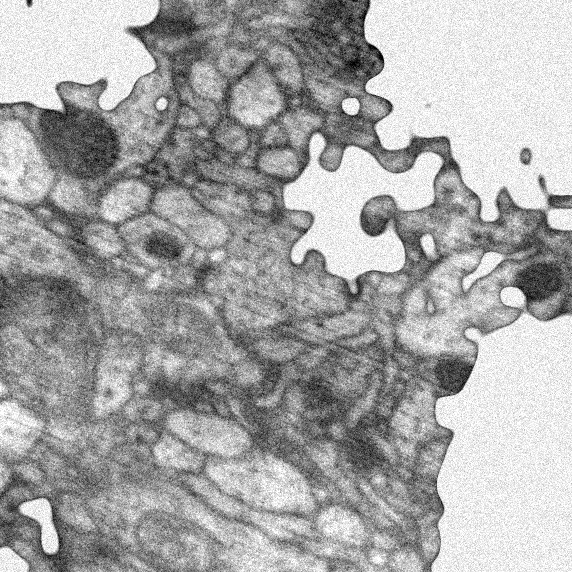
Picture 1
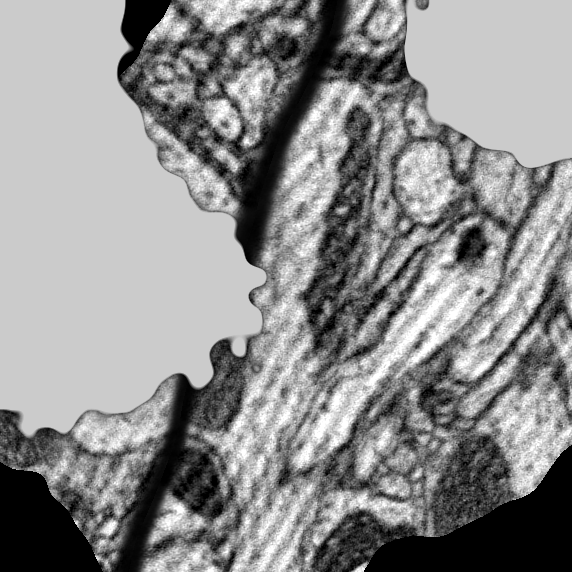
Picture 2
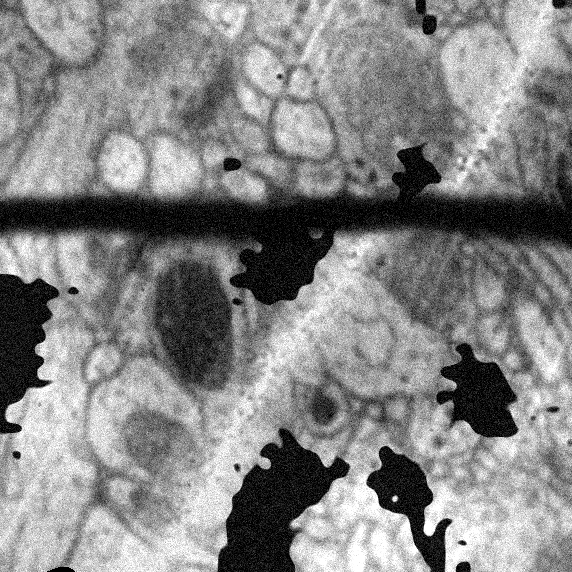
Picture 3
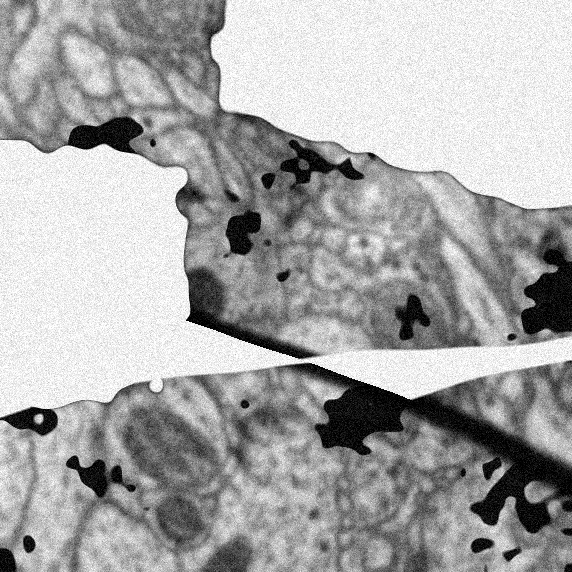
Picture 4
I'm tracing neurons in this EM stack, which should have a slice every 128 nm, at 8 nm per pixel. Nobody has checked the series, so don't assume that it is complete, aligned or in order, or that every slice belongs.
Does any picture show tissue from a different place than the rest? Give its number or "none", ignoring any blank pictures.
2

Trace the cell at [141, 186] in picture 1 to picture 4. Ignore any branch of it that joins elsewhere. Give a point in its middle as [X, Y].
[91, 64]

